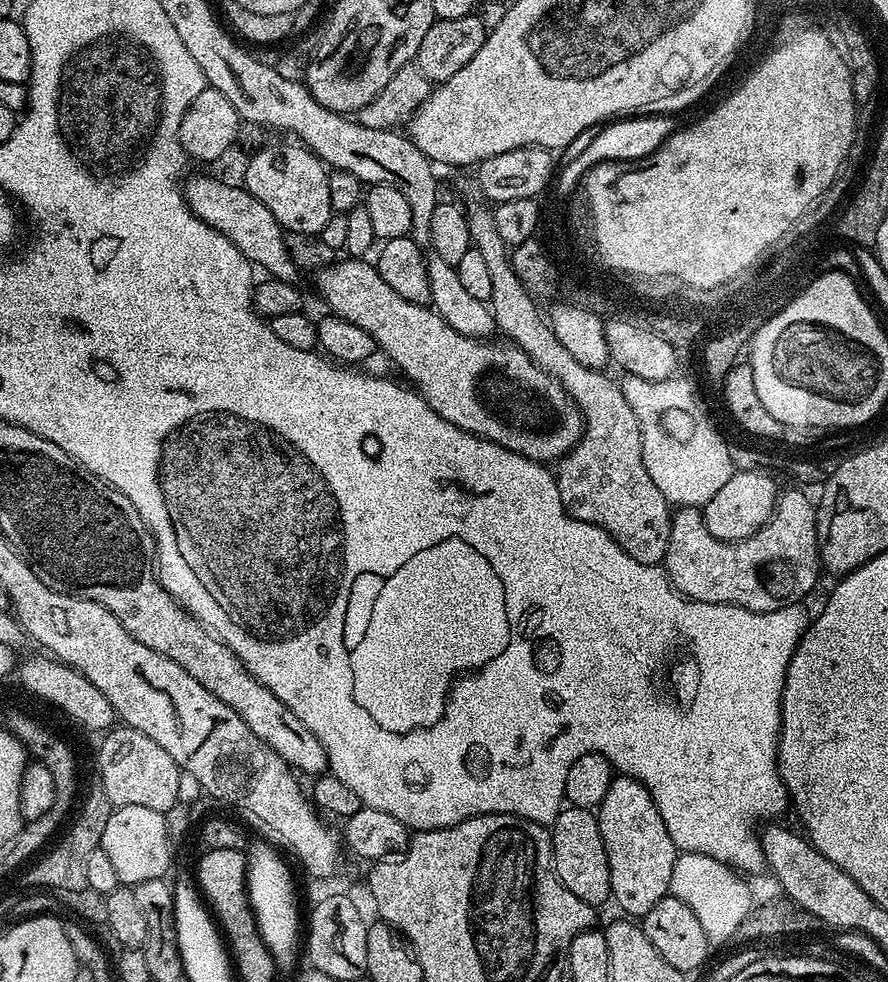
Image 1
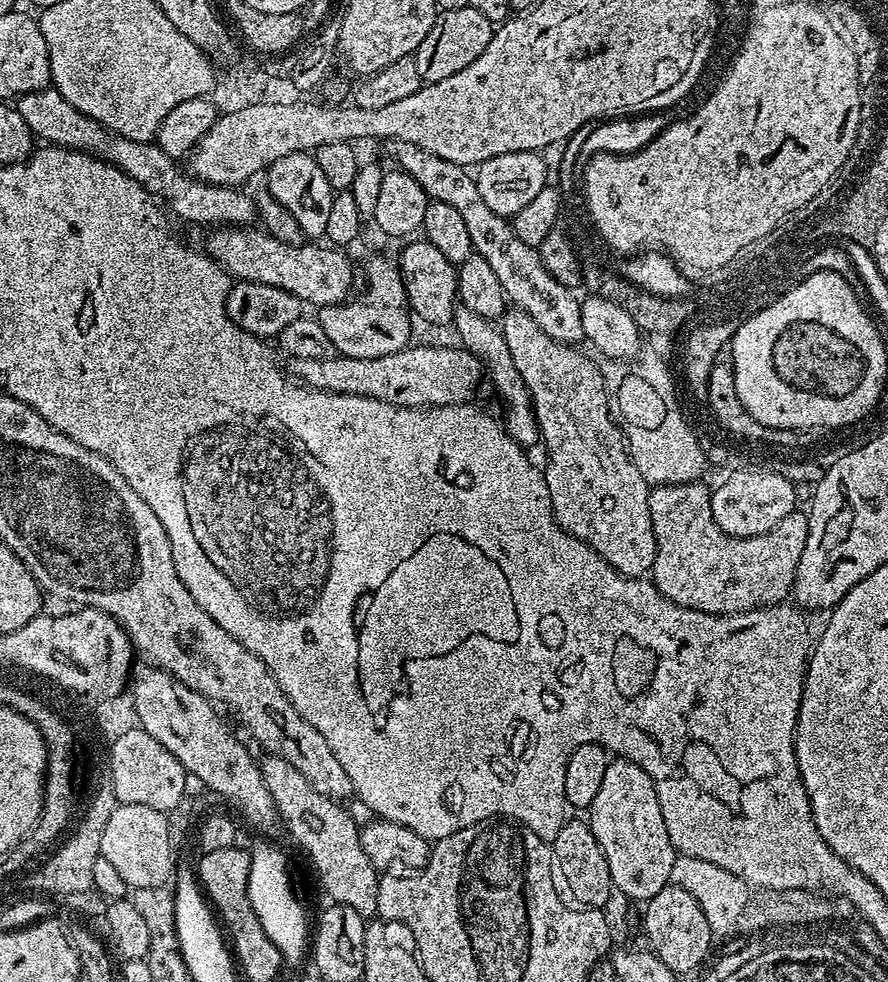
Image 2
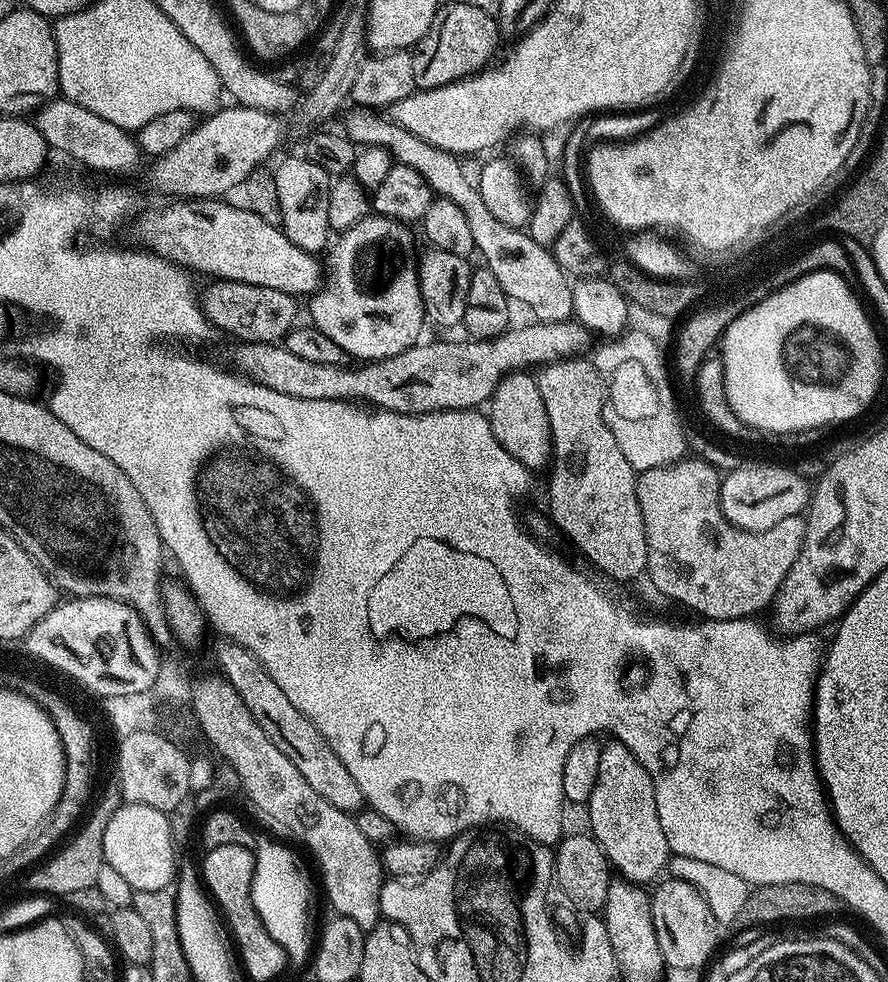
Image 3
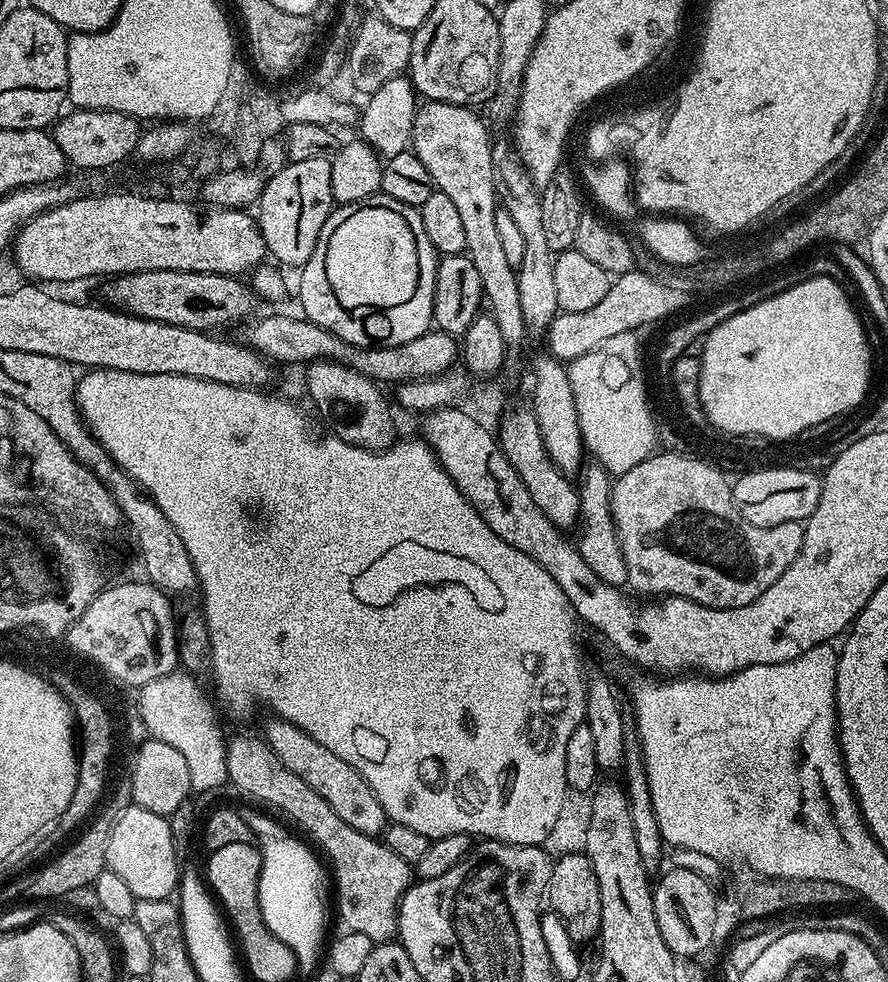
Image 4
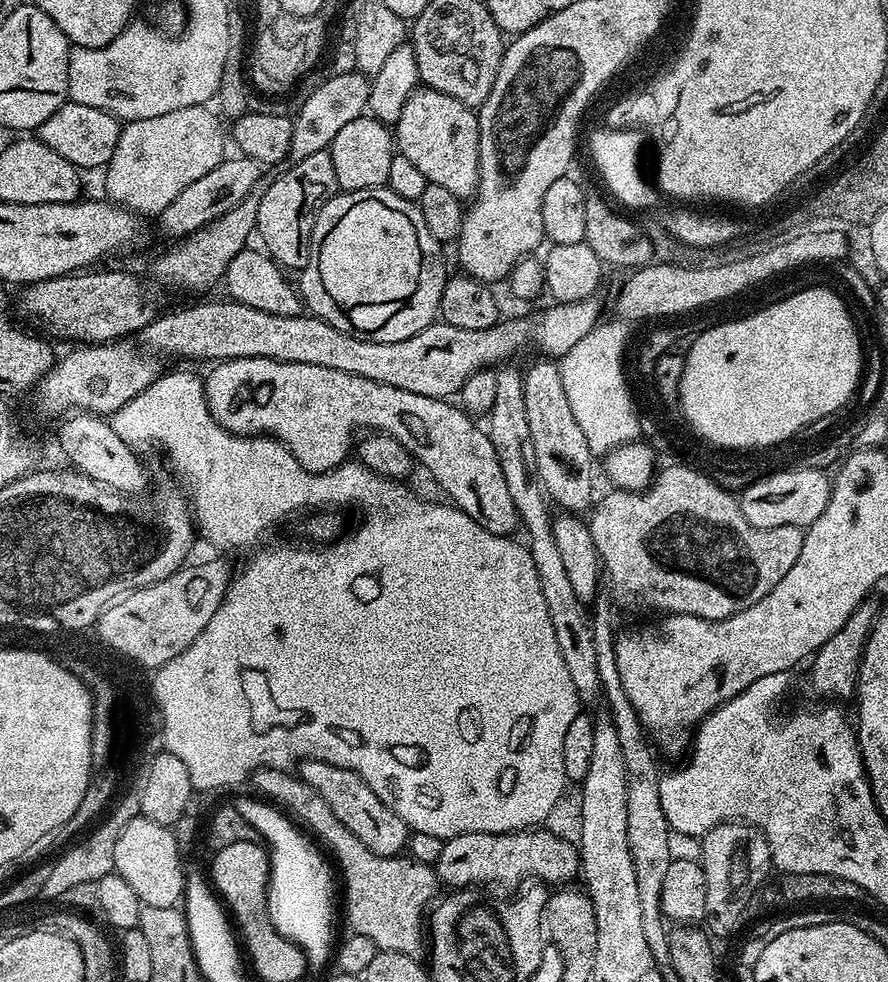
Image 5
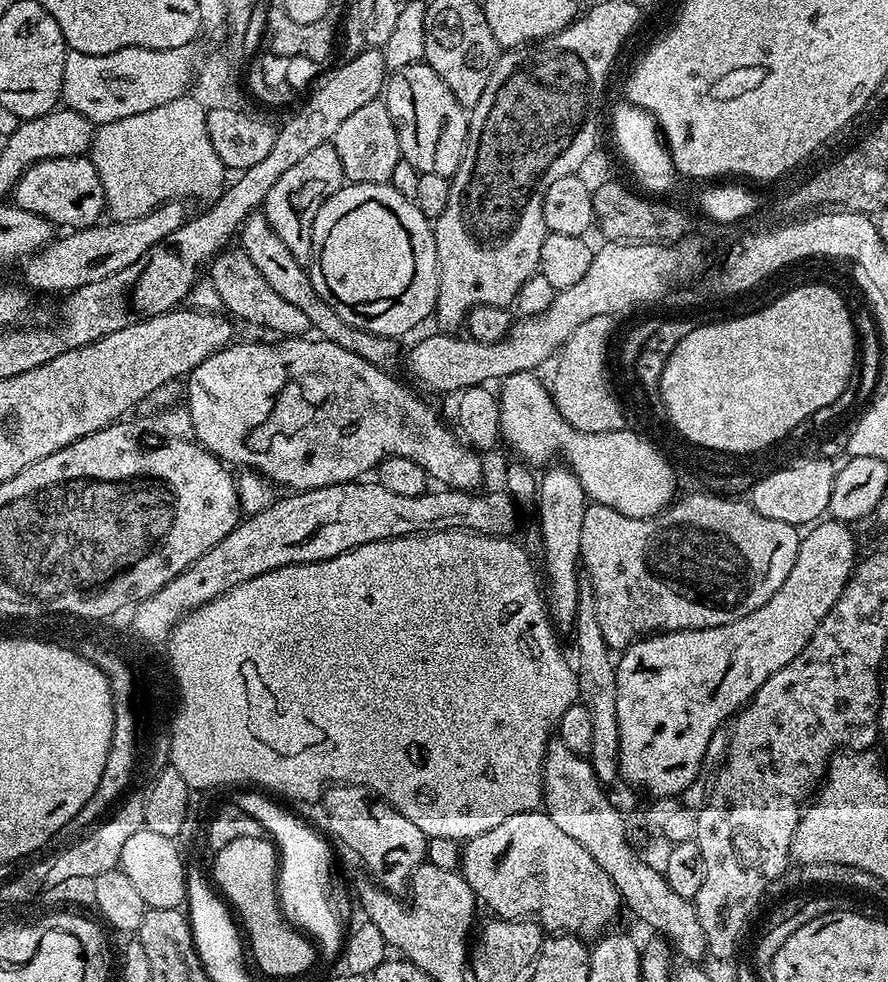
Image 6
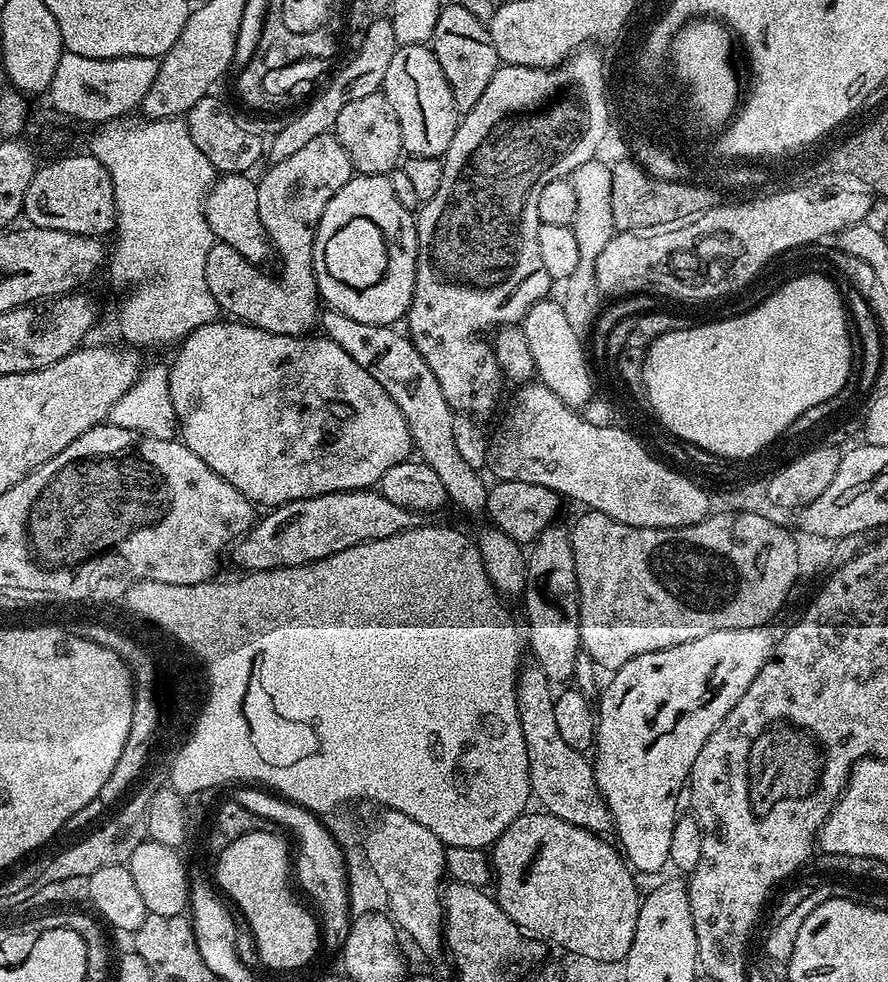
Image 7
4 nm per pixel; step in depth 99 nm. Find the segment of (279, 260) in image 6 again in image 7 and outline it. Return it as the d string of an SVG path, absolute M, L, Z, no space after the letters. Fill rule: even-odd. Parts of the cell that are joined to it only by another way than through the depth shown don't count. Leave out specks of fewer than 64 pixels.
M224 174L216 178L204 200L204 214L210 230L219 243L230 246L252 264L263 265L263 260L273 255L274 249L262 226L258 214L257 181L248 174ZM325 311L319 317L318 324L323 335L333 340L390 398L394 398L394 406L402 410L402 418L410 426L410 434L415 451L419 459L442 478L442 486L446 486L449 501L457 504L464 512L483 513L488 505L489 485L484 484L477 469L462 462L462 454L458 454L458 446L454 446L454 413L446 402L446 394L442 394L442 386L438 386L438 378L422 354L412 345L411 339L399 327L390 324L371 324L370 322L357 322L355 318L346 318L346 314Z

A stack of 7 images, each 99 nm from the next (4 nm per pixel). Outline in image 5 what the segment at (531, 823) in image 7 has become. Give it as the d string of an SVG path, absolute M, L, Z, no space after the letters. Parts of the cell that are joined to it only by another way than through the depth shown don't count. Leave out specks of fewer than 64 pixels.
M543 827L525 828L522 832L463 832L444 840L442 852L434 865L441 885L456 888L484 884L516 884L531 878L548 886L564 886L577 879L581 871L580 854L575 843L563 840Z

